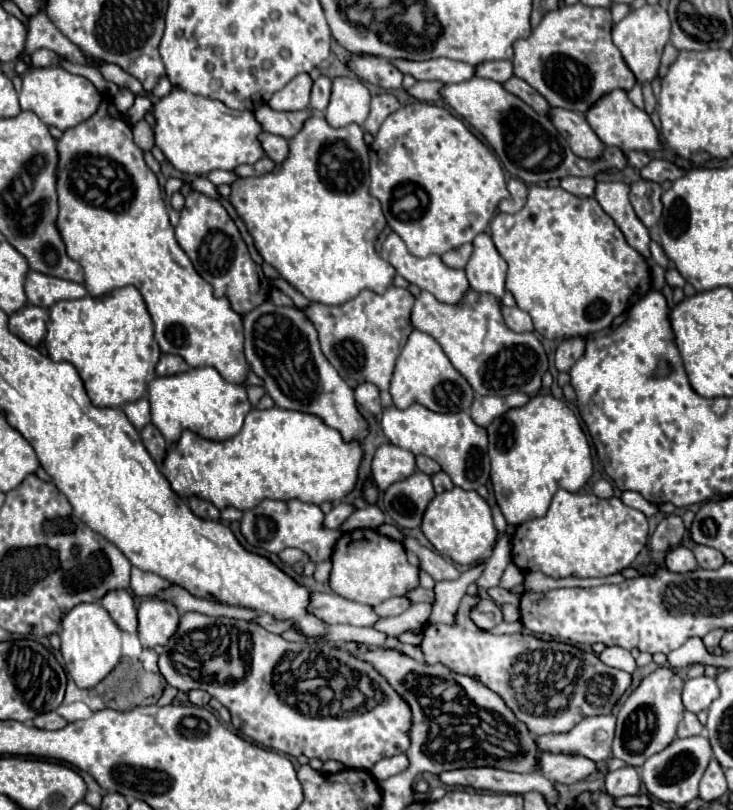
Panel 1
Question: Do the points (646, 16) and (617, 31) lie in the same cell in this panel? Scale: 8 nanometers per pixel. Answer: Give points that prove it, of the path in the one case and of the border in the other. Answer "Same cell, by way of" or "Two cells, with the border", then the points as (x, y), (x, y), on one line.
Same cell, by way of (631, 21)

